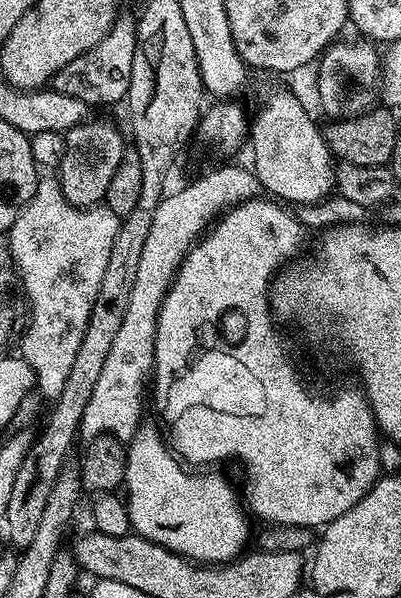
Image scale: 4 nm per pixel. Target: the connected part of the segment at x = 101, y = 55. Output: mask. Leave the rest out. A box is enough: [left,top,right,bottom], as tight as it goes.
[54,17,137,107]

